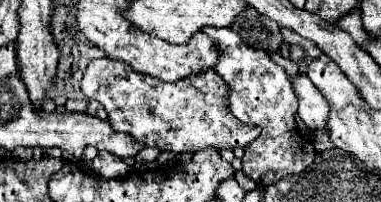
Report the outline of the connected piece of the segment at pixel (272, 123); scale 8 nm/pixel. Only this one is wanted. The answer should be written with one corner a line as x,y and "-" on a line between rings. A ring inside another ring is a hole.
206,26
202,28
202,34
210,36
216,42
218,50
218,62
216,72
228,82
230,86
230,110
240,122
256,124
262,128
260,138
250,142
244,148
242,158
242,170
246,176
250,176
258,186
268,186
278,182
284,176
300,174
314,162
316,150
306,148
306,140
300,136
294,114
298,108
296,92
284,72
264,50
254,50
248,44
240,40
236,32
230,28
214,28

